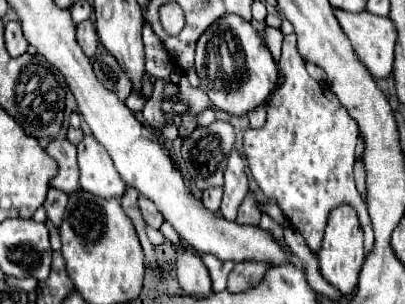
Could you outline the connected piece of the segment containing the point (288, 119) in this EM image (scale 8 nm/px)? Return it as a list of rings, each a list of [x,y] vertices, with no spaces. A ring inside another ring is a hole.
[[[295,34],[285,36],[279,66],[285,70],[285,84],[267,104],[267,122],[263,128],[247,130],[243,138],[251,174],[261,192],[283,210],[313,252],[321,250],[329,212],[343,204],[359,210],[365,230],[365,248],[369,250],[373,246],[371,218],[353,180],[355,144],[359,136],[357,124],[349,118],[345,106],[337,102],[329,86],[307,74],[303,58],[297,52]]]

